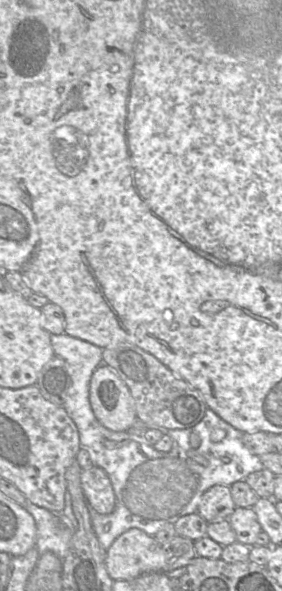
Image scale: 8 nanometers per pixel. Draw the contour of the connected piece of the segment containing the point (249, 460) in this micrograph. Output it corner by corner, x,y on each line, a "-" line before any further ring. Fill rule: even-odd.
65,333
51,334
50,339
54,354
64,359
69,367
70,387
62,407
75,423
80,445
88,451
93,466
107,473
114,489
115,509
108,515
99,514
86,501
95,534
106,551
117,537
132,528
154,536
166,524
175,524
181,517
196,513
202,495
211,487
230,487
265,468
260,457
243,444
244,433
209,408
202,420
192,428
164,430
172,439
169,452
156,451
142,435
108,430
96,419
89,401
91,377
95,369
103,364
103,349
-
192,433
201,439
197,449
190,446

